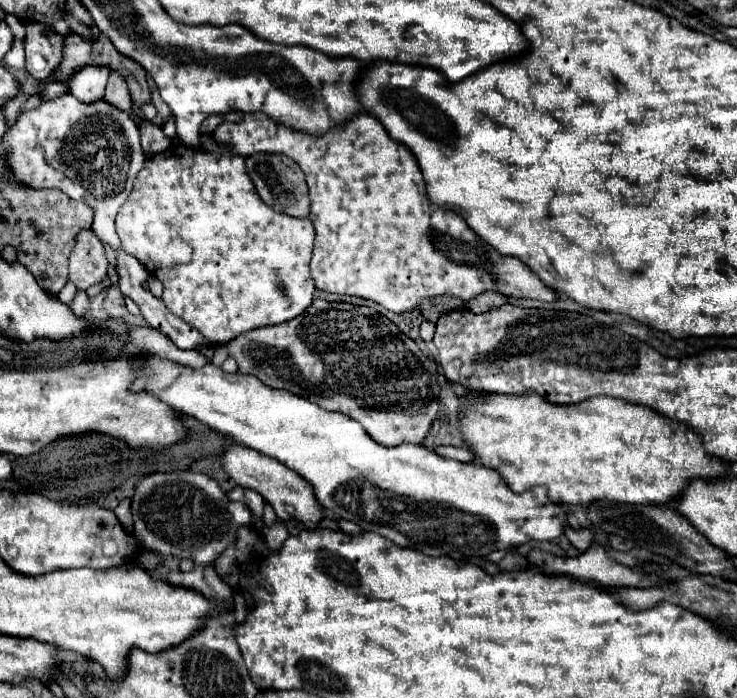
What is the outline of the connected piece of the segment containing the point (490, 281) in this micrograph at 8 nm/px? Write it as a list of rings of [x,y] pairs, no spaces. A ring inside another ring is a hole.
[[[361,113],[351,123],[325,133],[325,137],[289,131],[287,127],[265,119],[265,115],[245,115],[239,123],[219,125],[213,137],[217,143],[231,145],[235,153],[243,157],[261,151],[283,153],[297,161],[305,173],[311,199],[311,213],[308,217],[317,231],[311,259],[311,277],[317,289],[371,299],[395,313],[415,309],[423,299],[437,295],[453,295],[469,301],[479,293],[495,291],[519,299],[557,299],[557,293],[547,287],[523,261],[511,255],[505,255],[503,261],[503,255],[487,245],[481,237],[477,237],[461,215],[431,203],[415,155],[409,153],[409,149],[399,141],[393,141],[373,115]]]

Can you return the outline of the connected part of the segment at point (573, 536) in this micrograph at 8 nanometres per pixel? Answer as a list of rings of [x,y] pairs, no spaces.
[[[567,525],[565,527],[564,535],[568,538],[571,545],[580,552],[586,551],[593,542],[593,530],[589,528],[573,530]]]

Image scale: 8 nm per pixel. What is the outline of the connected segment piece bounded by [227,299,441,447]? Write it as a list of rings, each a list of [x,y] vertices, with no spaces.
[[[315,299],[313,305],[299,317],[281,323],[259,327],[241,333],[227,343],[229,355],[237,359],[239,373],[255,375],[273,389],[293,391],[295,395],[317,403],[325,411],[339,411],[359,421],[377,443],[395,447],[401,443],[423,443],[435,415],[439,413],[439,379],[437,363],[423,353],[413,339],[403,335],[387,317],[371,307],[349,303],[329,303]]]

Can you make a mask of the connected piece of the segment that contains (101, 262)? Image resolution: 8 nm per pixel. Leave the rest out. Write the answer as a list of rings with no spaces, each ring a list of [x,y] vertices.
[[[81,231],[69,257],[69,281],[73,281],[77,289],[87,289],[107,275],[107,265],[103,243],[93,231]]]

